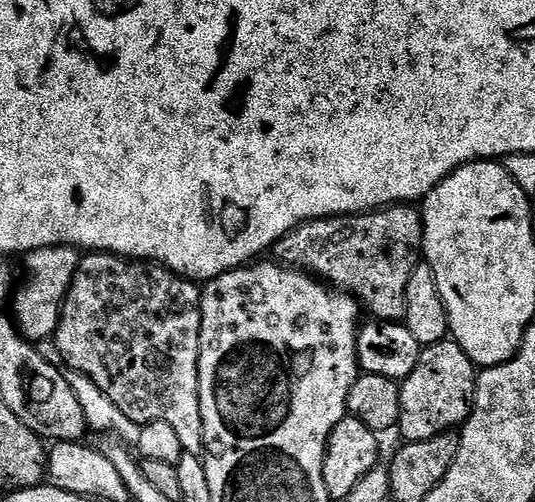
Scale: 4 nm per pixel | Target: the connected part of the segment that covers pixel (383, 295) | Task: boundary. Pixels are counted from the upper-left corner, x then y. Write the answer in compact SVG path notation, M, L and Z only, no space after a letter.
M412 203L387 205L384 209L374 209L371 213L349 213L346 217L319 217L317 221L306 221L297 229L292 229L274 247L275 260L285 267L299 269L305 273L315 275L319 280L327 283L331 288L341 290L356 298L365 310L372 312L373 318L381 321L403 322L406 311L406 283L410 283L410 275L414 275L414 267L421 264L424 251L424 218L421 210Z

